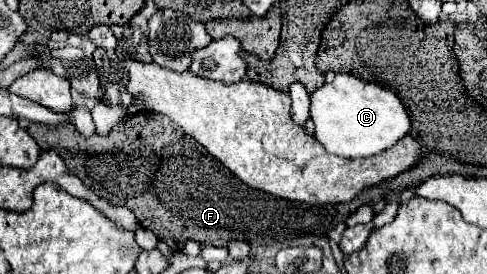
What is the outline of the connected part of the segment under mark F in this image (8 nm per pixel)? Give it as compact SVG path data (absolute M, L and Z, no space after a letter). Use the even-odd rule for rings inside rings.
M140 111L120 121L106 139L84 139L70 123L66 127L32 123L28 133L42 151L52 149L60 153L68 169L94 193L112 205L128 207L140 227L150 229L172 251L180 251L188 239L224 247L232 239L250 245L268 245L298 235L326 235L360 203L354 199L352 203L312 207L254 191L180 127L170 123L170 119L150 111Z

